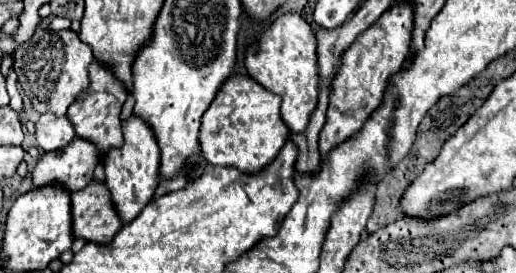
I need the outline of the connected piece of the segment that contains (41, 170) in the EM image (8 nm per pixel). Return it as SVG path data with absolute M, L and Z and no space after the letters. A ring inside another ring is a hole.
M75 137L63 149L49 151L39 159L31 173L33 185L41 187L53 181L61 181L69 191L79 191L91 183L99 161L99 147L83 137Z

